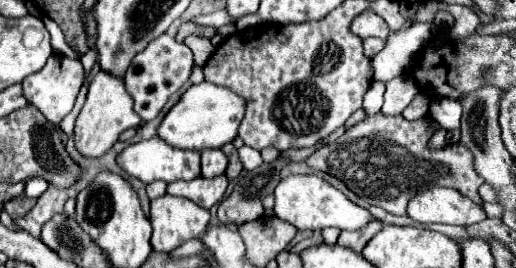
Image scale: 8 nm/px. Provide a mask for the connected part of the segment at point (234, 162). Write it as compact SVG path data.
M226 144L226 146L222 148L222 152L228 156L228 170L226 170L226 176L228 176L230 180L238 178L240 172L242 172L242 162L240 162L240 158L238 158L238 150L236 150L232 144Z

